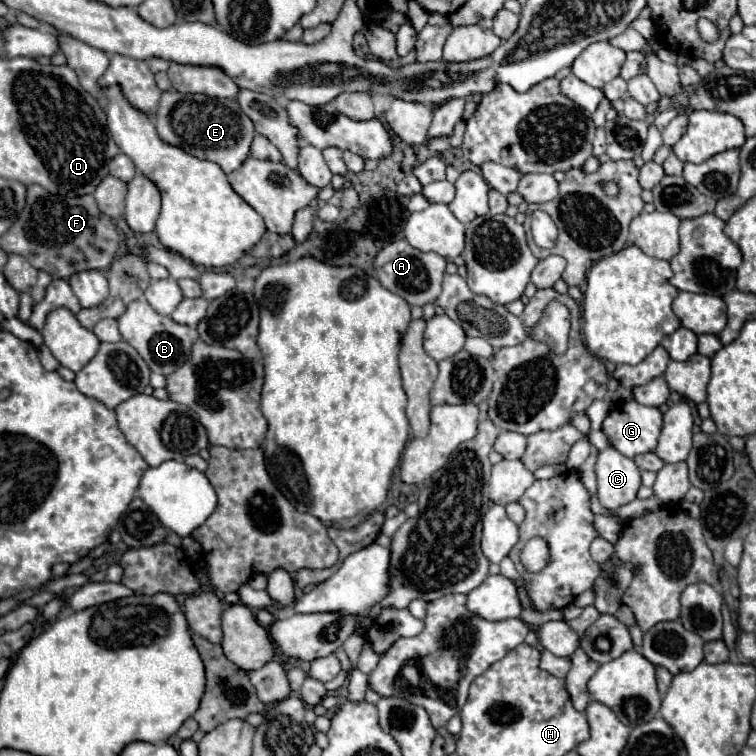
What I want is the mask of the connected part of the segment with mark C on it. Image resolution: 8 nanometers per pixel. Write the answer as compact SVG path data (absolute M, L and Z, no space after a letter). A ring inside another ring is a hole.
M611 446L599 450L595 474L597 496L605 508L613 510L635 500L637 490L641 486L641 476L637 464L631 458L623 456Z

